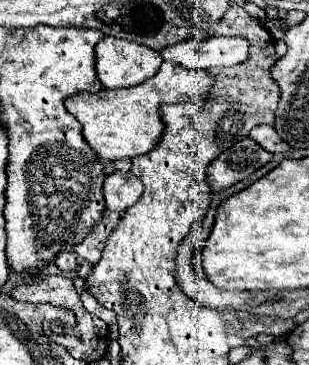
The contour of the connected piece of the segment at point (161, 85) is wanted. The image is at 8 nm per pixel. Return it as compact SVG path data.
M163 61L161 69L147 81L137 87L99 91L99 93L75 93L65 99L65 109L77 117L83 127L83 137L91 145L91 149L103 161L117 159L133 159L137 155L149 153L161 133L163 123L159 117L159 105L163 103L187 103L187 101L205 101L213 79L203 69L185 69L181 65L173 65L171 61Z

